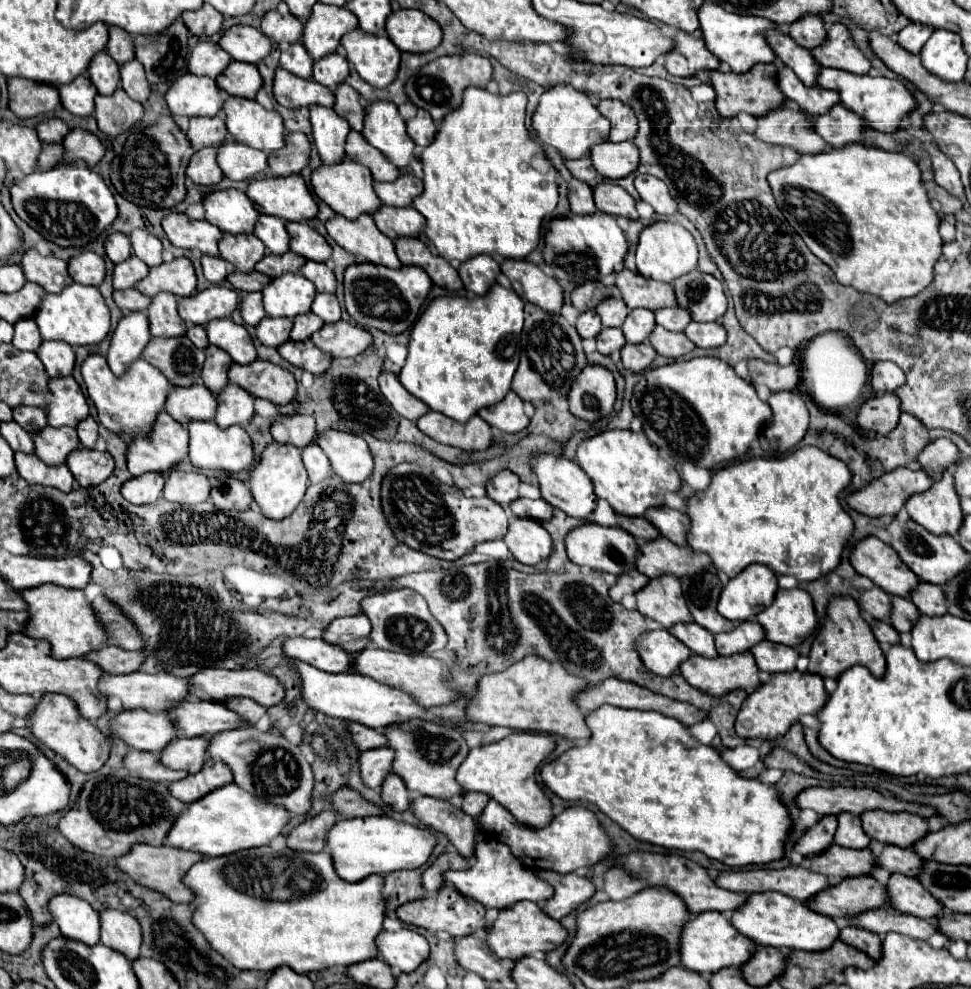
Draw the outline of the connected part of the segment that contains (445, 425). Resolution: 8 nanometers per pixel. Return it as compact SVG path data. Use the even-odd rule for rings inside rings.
M428 412L426 416L422 416L422 420L416 422L416 426L440 444L456 446L468 452L482 452L494 444L492 428L480 416L472 416L468 424L458 424L444 414Z

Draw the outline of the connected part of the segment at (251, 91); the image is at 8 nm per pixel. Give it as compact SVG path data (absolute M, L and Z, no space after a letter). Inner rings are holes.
M230 62L226 72L218 76L218 86L224 92L248 100L256 100L256 92L262 88L262 84L264 80L258 74L258 68L246 62Z

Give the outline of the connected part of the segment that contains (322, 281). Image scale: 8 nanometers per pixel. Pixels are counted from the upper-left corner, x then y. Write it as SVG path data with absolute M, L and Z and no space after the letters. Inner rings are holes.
M308 260L302 266L302 274L316 286L318 292L328 292L328 294L336 292L336 276L334 276L334 272L326 264Z

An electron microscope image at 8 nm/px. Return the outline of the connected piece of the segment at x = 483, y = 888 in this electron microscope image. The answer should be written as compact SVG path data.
M494 838L478 840L474 848L474 856L470 858L470 868L466 870L448 870L442 874L446 884L452 884L458 888L464 896L470 896L478 900L486 908L506 908L512 906L520 900L530 900L530 902L544 902L552 894L552 888L536 878L530 870L526 870L522 864L516 860L510 860L510 850L506 844L496 842Z

